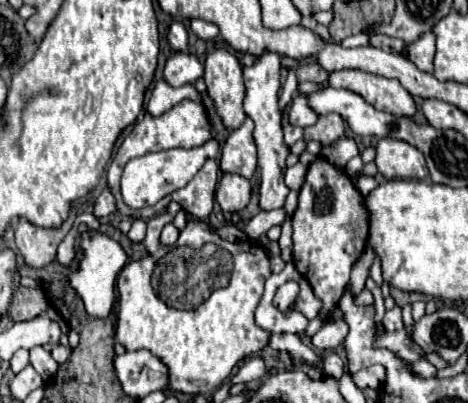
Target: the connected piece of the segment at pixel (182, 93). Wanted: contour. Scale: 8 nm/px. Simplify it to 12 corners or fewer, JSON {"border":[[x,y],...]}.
{"border":[[160,80],[146,110],[162,116],[186,98],[200,102],[192,84],[174,88]]}

